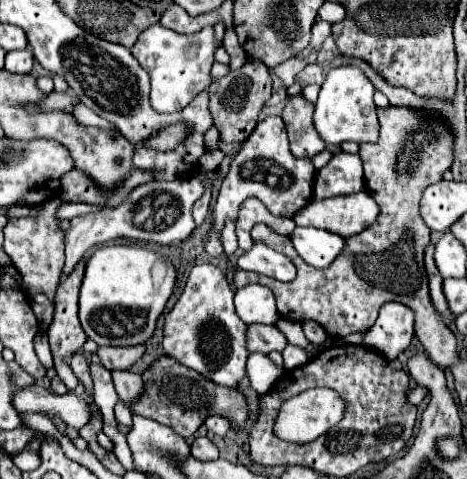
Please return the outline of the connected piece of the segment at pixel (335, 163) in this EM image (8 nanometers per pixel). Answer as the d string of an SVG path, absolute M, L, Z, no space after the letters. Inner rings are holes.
M340 151L316 175L314 199L328 199L360 191L364 191L364 173L360 155Z

